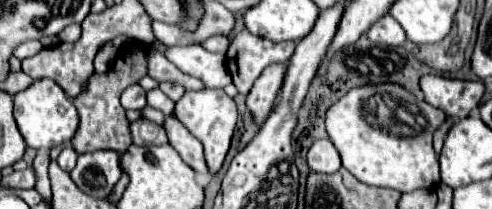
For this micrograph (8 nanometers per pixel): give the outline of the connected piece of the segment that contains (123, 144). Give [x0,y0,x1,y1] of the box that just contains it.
[71,41,167,153]

